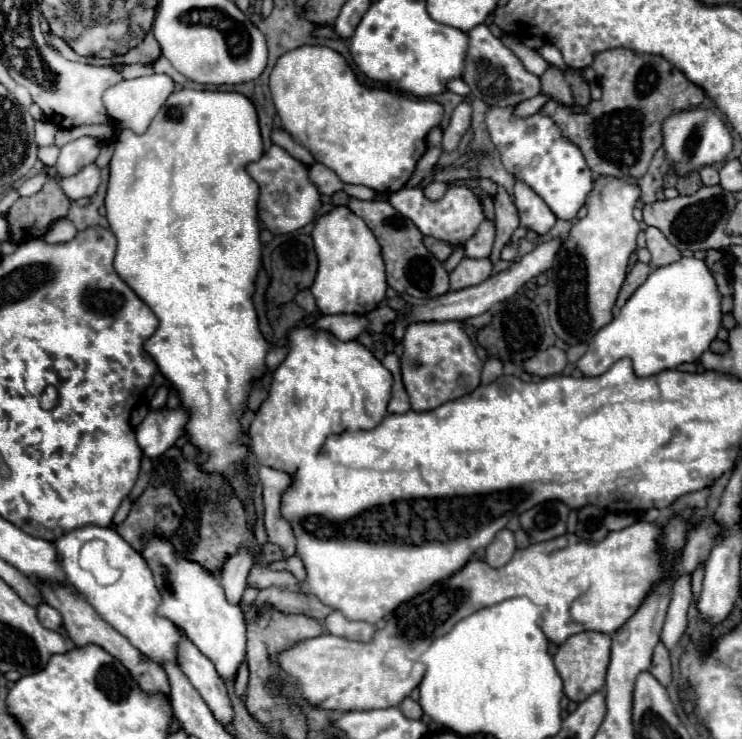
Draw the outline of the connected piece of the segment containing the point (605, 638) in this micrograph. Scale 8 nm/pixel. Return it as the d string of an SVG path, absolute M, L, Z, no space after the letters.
M581 632L571 636L567 642L563 642L557 650L555 666L563 680L563 692L569 700L581 704L587 696L599 692L605 684L605 672L609 666L609 648L611 648L611 636L601 632Z

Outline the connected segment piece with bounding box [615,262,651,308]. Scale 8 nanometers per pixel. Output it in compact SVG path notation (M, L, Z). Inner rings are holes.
M637 262L635 266L633 266L633 270L627 274L627 278L625 278L625 284L623 284L623 288L621 288L621 292L619 292L619 298L617 298L617 308L621 308L629 298L631 298L631 294L647 280L647 276L651 274L651 266L647 266L647 264L641 264L641 262Z

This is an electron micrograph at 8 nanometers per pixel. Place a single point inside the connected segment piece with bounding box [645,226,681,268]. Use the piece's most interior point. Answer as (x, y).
(662, 253)

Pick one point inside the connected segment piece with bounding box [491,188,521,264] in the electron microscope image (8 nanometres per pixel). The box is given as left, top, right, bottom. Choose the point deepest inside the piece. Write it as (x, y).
(506, 218)

